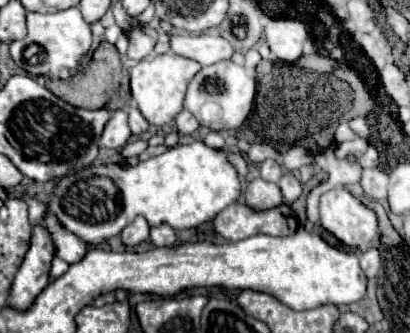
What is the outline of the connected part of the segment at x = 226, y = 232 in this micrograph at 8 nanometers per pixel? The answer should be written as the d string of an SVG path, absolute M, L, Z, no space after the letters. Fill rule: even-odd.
M233 203L215 217L215 231L227 241L247 239L259 233L283 237L289 235L287 217L279 207L269 211L253 211L243 203Z

